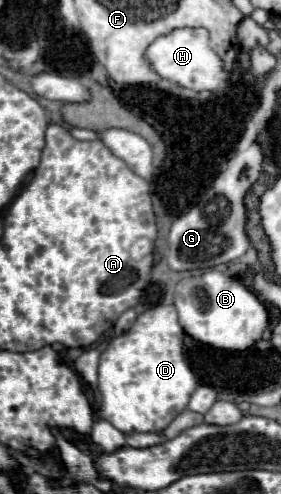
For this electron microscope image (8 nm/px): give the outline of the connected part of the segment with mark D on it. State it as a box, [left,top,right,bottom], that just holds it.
[98,305,198,433]

